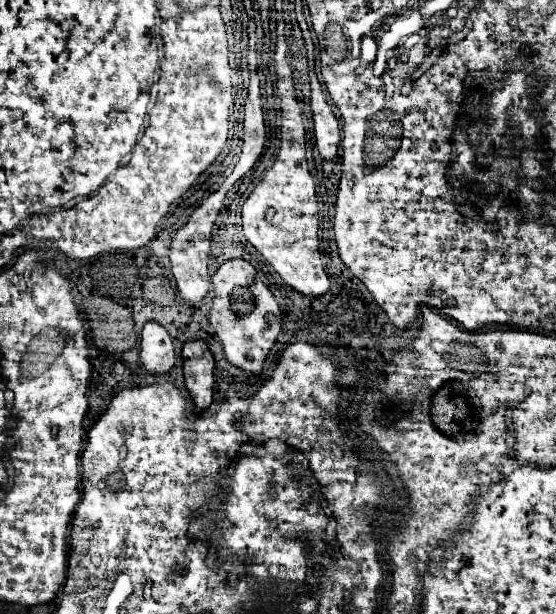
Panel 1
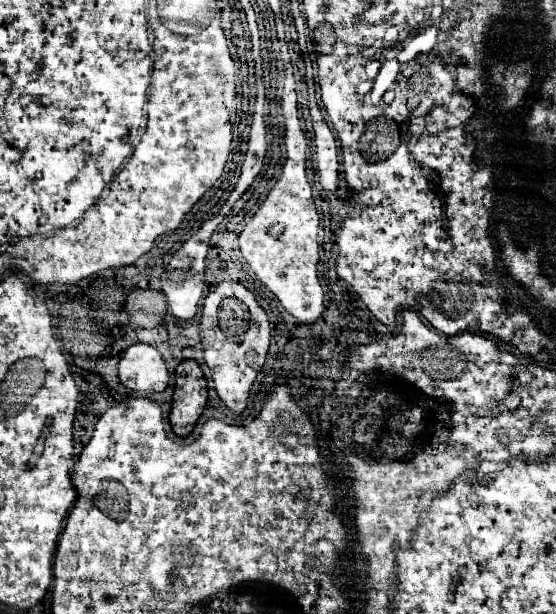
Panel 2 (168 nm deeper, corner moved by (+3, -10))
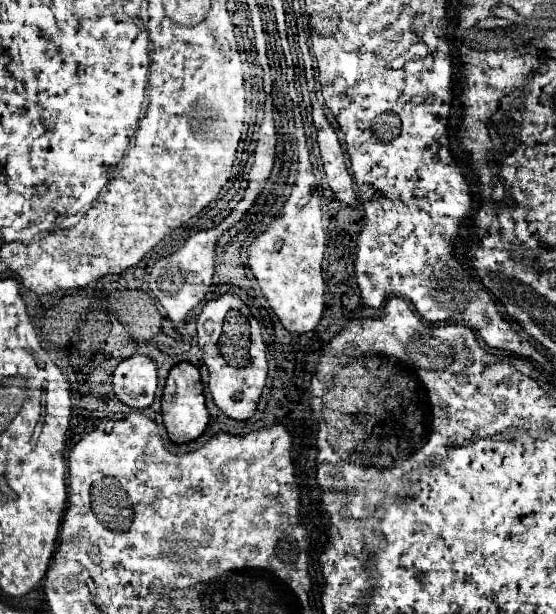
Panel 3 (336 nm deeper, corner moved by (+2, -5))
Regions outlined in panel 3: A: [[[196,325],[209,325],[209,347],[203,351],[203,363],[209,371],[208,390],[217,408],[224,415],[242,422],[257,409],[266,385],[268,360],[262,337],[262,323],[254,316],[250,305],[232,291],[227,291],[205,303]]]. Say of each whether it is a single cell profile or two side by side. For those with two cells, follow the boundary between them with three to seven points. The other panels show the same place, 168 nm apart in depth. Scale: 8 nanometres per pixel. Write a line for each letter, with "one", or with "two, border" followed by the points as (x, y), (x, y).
A: one

